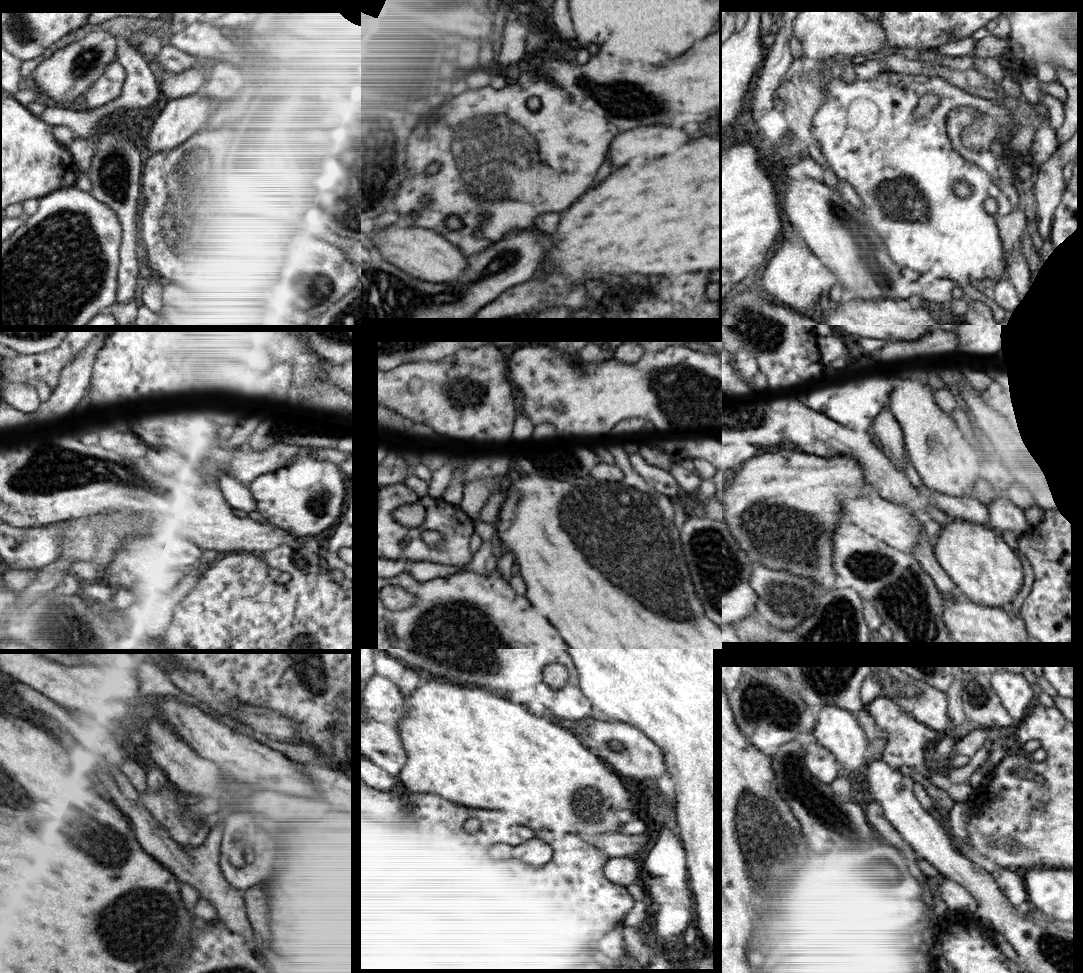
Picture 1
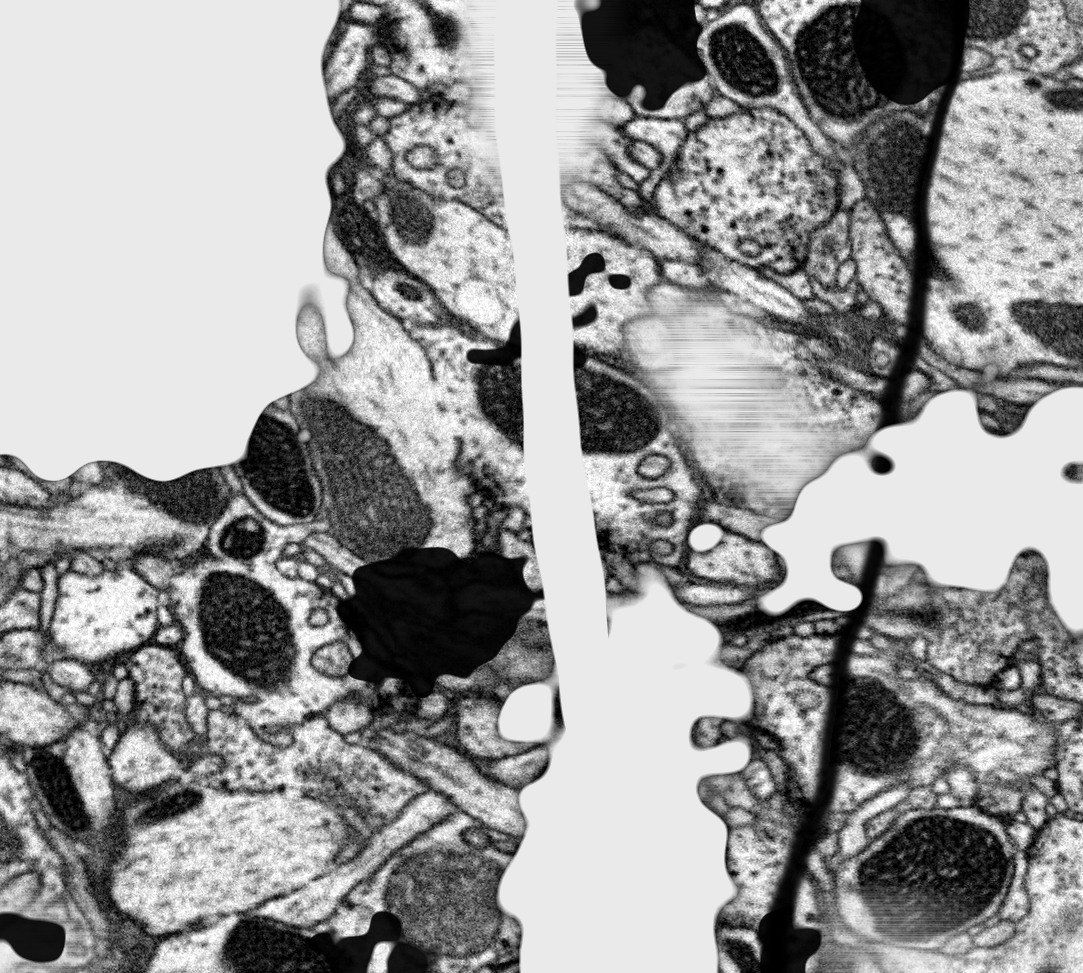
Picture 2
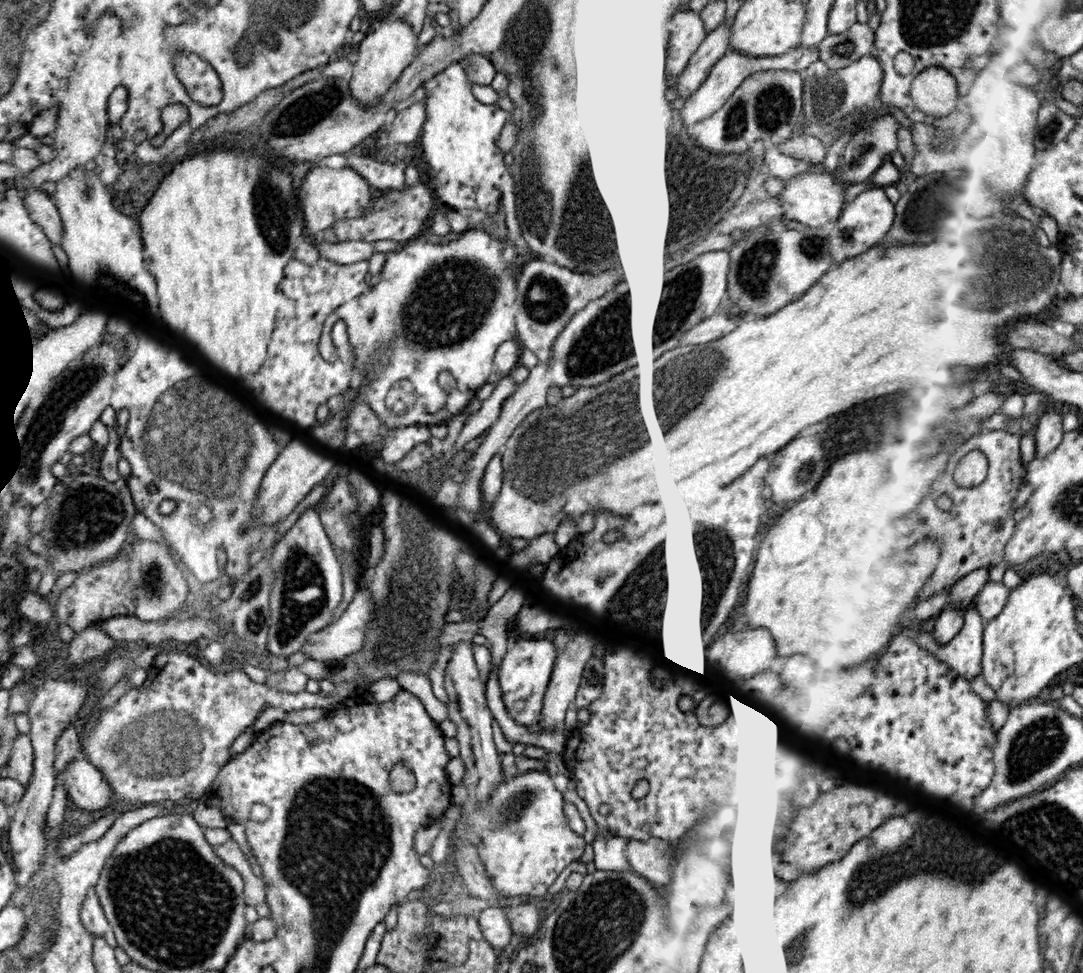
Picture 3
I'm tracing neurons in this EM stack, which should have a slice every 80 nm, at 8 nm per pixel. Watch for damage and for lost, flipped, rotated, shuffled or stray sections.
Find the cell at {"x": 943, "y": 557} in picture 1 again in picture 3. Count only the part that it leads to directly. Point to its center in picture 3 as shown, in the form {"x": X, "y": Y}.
{"x": 771, "y": 22}

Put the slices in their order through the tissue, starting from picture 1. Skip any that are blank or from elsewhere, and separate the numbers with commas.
1, 2, 3

